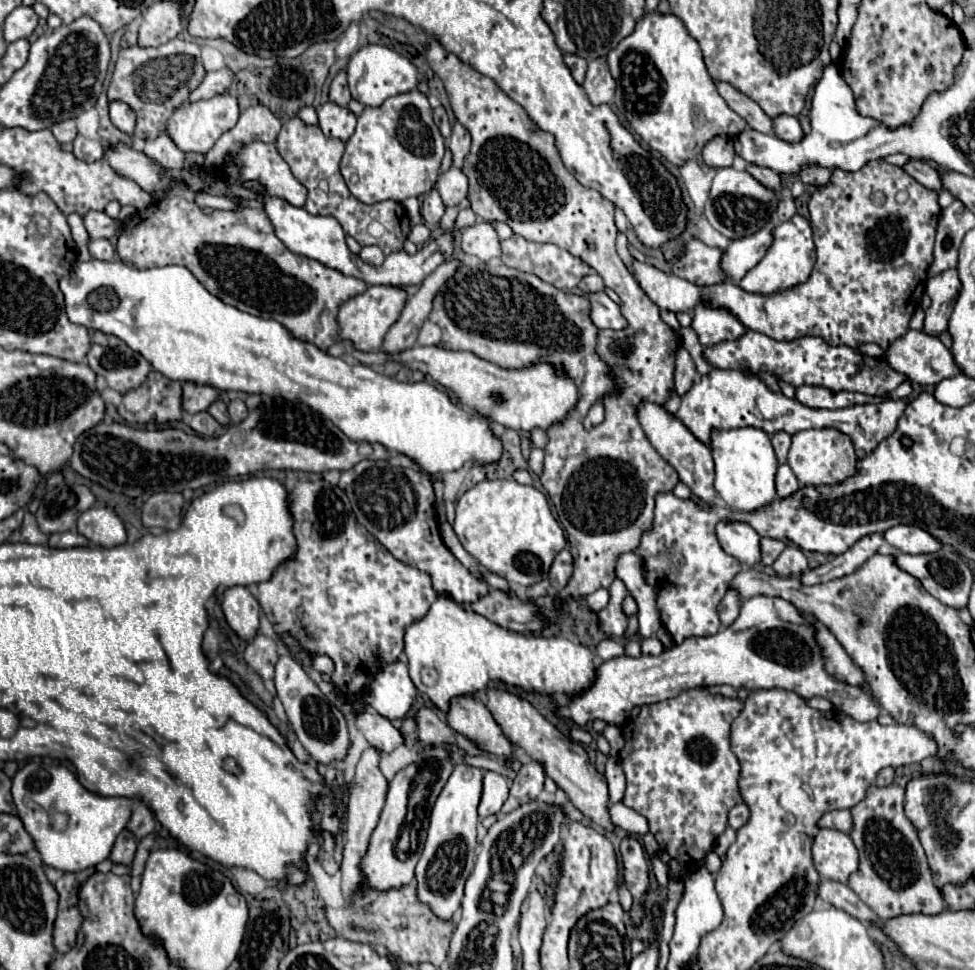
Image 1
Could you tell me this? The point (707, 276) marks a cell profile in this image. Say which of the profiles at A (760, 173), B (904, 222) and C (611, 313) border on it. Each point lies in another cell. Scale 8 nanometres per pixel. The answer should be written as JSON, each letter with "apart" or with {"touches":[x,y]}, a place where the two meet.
{"A":"apart","B":{"touches":[695,283]},"C":"apart"}

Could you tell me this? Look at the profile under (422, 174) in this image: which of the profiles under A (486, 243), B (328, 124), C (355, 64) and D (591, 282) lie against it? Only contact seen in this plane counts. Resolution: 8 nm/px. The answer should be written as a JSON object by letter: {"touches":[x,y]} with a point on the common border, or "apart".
{"A":"apart","B":{"touches":[353,131]},"C":{"touches":[389,97]},"D":"apart"}

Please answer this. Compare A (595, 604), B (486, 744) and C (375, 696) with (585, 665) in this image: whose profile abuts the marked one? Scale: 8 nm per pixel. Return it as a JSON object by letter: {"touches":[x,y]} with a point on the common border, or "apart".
{"A":"apart","B":{"touches":[455,697]},"C":{"touches":[410,677]}}

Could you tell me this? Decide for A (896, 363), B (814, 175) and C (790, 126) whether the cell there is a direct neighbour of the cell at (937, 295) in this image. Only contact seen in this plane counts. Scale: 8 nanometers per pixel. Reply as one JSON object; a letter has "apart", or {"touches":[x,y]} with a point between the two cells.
{"A":{"touches":[928,334]},"B":"apart","C":"apart"}

